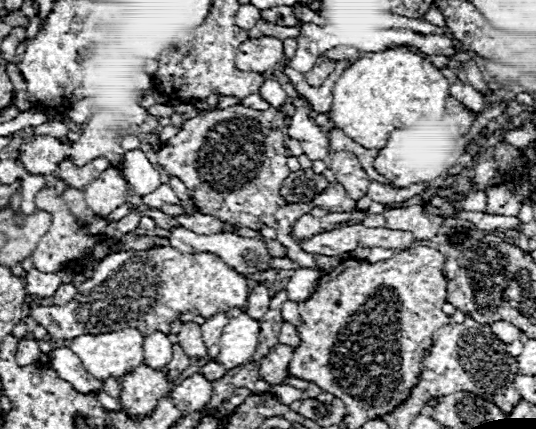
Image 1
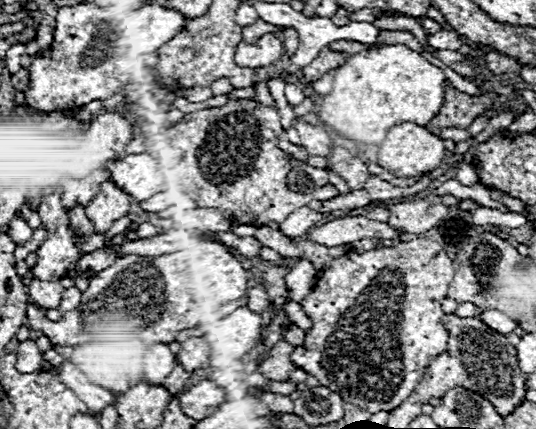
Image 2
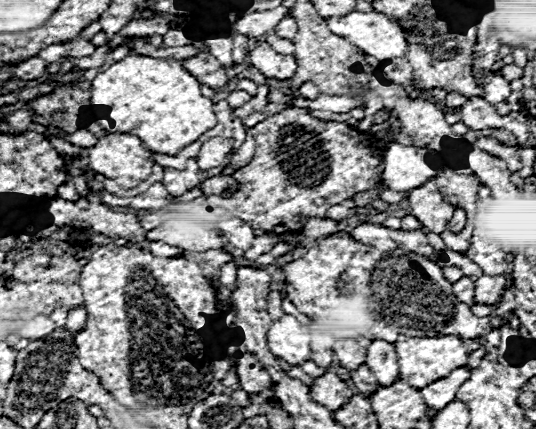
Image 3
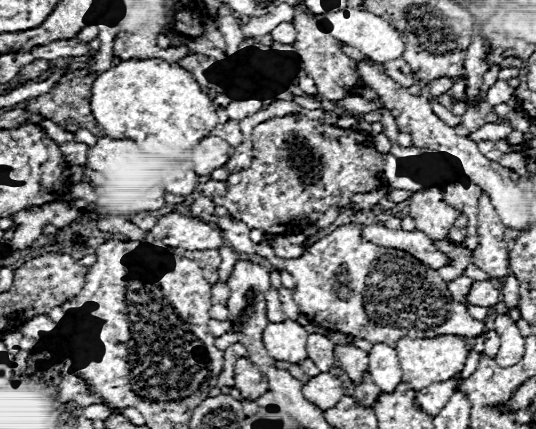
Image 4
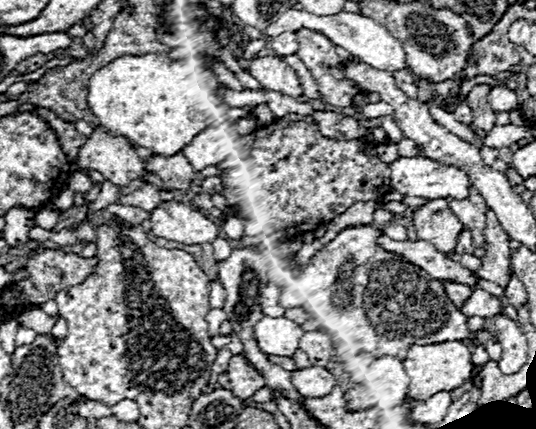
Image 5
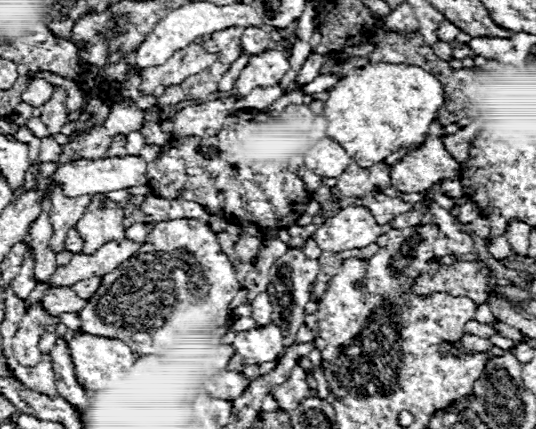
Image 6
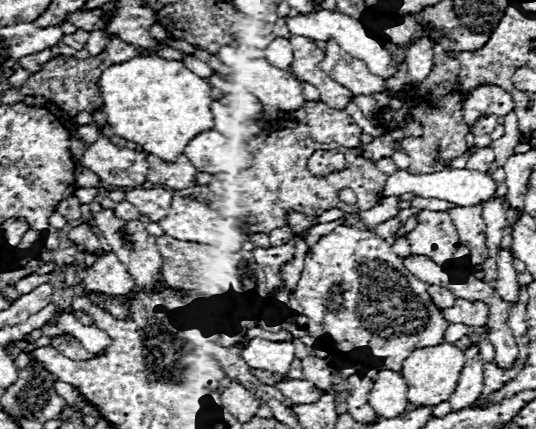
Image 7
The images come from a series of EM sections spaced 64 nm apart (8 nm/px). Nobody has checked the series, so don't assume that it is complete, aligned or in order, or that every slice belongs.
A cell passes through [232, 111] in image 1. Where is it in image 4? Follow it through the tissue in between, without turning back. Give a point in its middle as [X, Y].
[299, 168]

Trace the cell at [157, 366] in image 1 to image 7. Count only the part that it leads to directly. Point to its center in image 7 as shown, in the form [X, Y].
[388, 397]

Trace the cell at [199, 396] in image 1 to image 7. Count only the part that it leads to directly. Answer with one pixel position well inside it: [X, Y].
[300, 391]

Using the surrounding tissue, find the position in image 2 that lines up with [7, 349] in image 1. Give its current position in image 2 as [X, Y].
[9, 356]

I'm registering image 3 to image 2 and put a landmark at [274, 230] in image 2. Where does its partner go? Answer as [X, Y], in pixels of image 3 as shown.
[259, 237]

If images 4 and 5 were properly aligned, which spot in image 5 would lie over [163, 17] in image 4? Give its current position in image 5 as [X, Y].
[160, 10]

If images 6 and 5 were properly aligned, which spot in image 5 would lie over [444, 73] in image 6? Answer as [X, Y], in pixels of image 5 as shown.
[87, 66]

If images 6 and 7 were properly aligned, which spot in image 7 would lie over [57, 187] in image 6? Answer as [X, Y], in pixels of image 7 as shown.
[477, 195]

